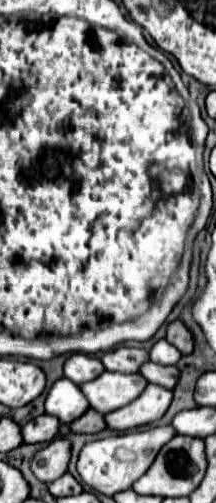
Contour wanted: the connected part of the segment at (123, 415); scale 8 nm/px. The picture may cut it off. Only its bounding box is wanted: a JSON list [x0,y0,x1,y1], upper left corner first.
[104,383,172,431]

